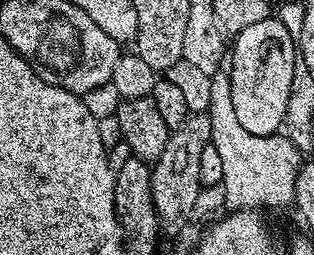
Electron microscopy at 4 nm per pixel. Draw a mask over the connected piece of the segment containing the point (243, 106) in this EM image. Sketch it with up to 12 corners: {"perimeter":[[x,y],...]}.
{"perimeter":[[279,19],[230,45],[234,115],[250,135],[283,126],[298,41]]}

